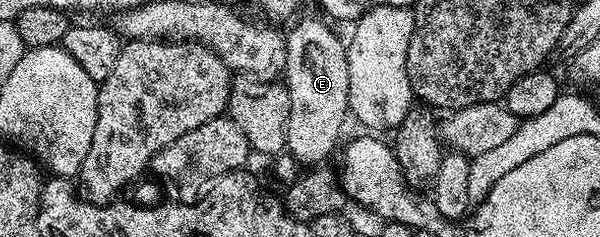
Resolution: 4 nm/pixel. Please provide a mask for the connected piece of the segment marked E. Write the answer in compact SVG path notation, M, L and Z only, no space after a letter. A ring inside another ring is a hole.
M306 16L294 24L286 38L284 83L290 99L285 151L302 166L321 165L339 147L342 123L350 112L347 45L329 28L325 19ZM338 144L338 145L337 145ZM322 160L322 161L321 161ZM310 164L310 165L306 165Z

